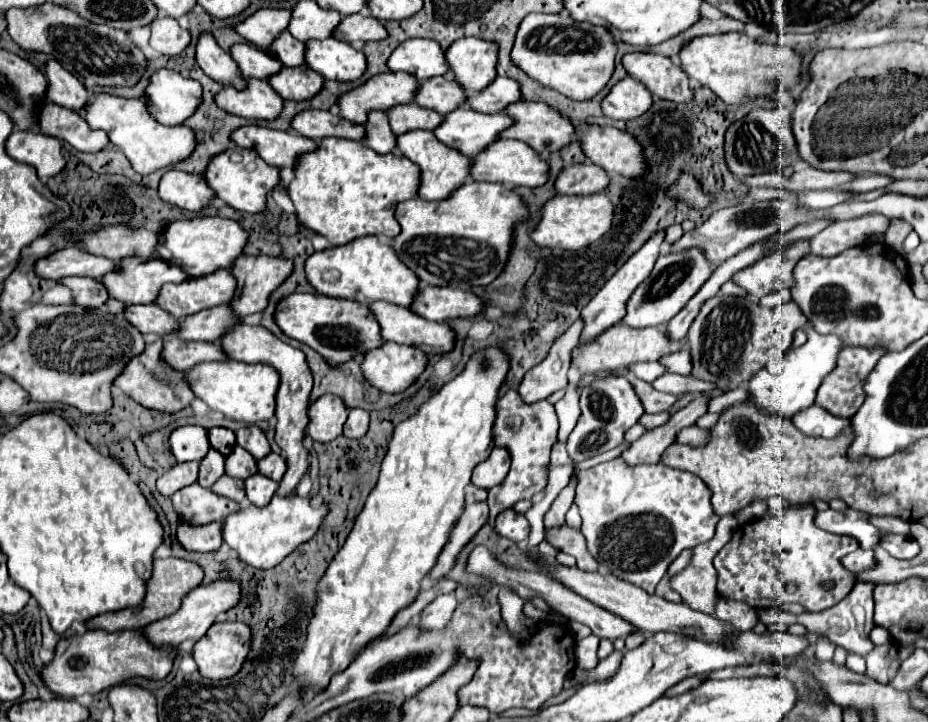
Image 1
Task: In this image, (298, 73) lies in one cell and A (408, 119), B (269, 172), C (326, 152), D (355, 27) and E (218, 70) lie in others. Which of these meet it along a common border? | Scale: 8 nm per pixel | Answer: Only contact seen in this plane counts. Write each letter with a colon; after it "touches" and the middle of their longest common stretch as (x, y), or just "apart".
A: apart
B: apart
C: apart
D: apart
E: apart

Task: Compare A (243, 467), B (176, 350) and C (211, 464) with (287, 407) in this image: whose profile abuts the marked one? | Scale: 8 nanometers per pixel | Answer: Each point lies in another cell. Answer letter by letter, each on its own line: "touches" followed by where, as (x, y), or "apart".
A: apart
B: touches (222, 349)
C: apart

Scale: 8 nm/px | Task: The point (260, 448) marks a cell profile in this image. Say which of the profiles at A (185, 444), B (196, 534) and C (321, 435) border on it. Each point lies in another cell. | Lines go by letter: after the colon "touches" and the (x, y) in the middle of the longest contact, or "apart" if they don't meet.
A: apart
B: apart
C: apart

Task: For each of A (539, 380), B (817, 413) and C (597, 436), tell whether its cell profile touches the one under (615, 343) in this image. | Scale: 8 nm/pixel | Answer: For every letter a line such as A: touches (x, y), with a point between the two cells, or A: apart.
A: touches (570, 353)
B: apart
C: touches (615, 373)

